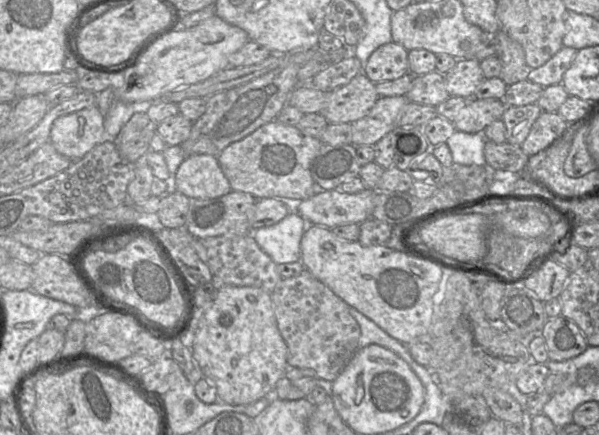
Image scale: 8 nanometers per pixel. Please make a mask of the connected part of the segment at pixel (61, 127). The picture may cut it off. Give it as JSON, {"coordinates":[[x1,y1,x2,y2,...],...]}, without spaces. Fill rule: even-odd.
{"coordinates":[[91,106,88,108,84,108,82,110,79,110,77,112,73,112,70,114,66,114,64,116,60,116,59,118,57,118,52,126,51,126,51,131,50,131,50,137,49,137,49,142,51,142,51,144,54,146,54,148,56,149,56,151,58,153,60,153,61,155,69,158,72,161,76,161,81,159,82,157,84,157,90,150,92,150,96,145,102,143,105,140,114,140,114,139,105,139,105,129,104,129,104,113,97,107,97,106]]}

